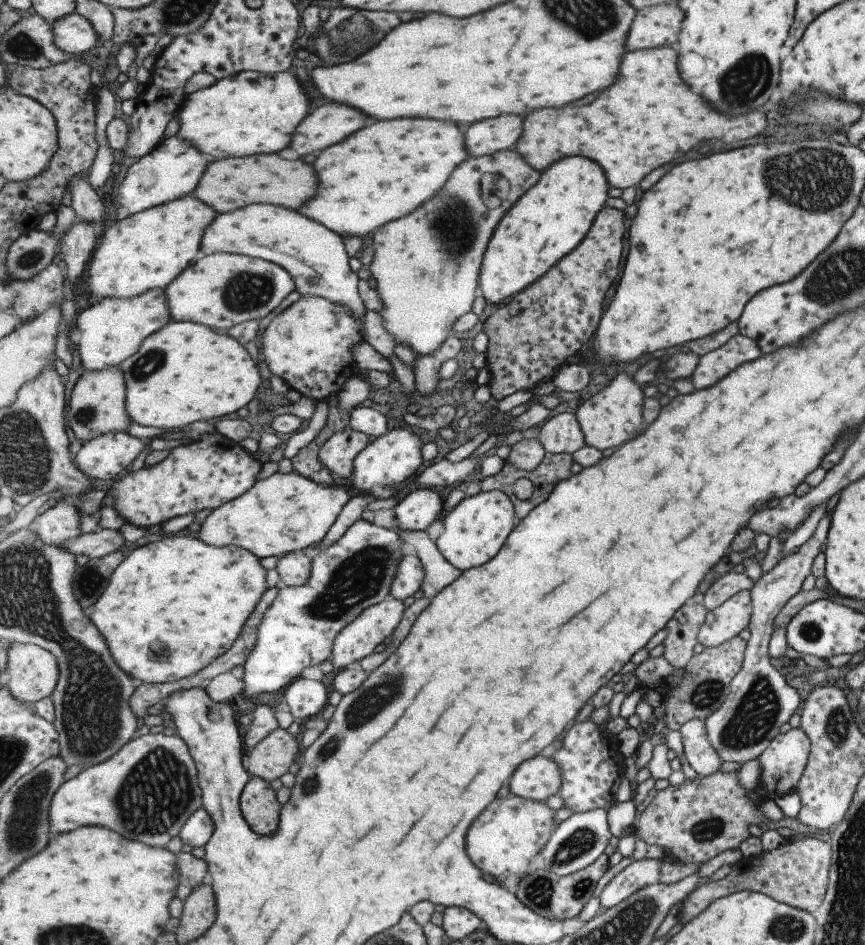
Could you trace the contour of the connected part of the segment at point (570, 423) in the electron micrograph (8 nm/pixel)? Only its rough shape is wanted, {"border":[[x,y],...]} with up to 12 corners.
{"border":[[576,413],[539,427],[549,453],[574,455],[586,445]]}

